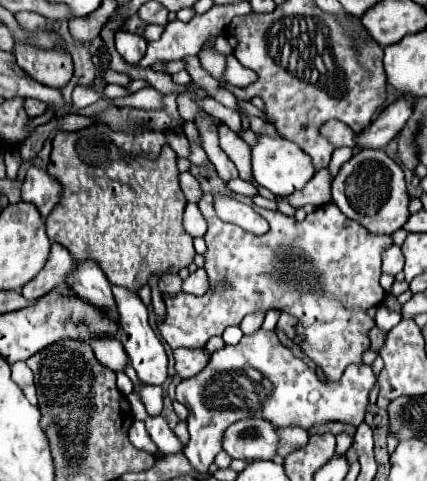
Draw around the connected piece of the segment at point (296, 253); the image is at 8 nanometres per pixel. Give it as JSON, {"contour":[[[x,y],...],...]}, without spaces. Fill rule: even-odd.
{"contour":[[[191,165],[191,173],[203,189],[199,209],[209,225],[205,233],[205,271],[211,289],[201,296],[163,295],[167,317],[159,325],[159,333],[165,343],[171,349],[201,349],[211,337],[223,335],[225,327],[239,325],[247,313],[277,309],[299,319],[297,333],[305,337],[301,349],[321,367],[327,381],[339,381],[349,365],[361,365],[363,353],[369,349],[367,333],[375,325],[367,309],[385,299],[385,291],[379,285],[381,251],[391,245],[391,237],[369,233],[363,225],[347,219],[333,203],[321,205],[303,221],[297,221],[281,211],[261,209],[249,197],[227,191],[225,181],[217,177],[213,165],[209,169]],[[217,195],[227,195],[251,205],[267,219],[271,229],[265,237],[257,237],[233,223],[221,221],[213,207]],[[329,299],[335,301],[335,319],[325,321],[323,307]]]}

